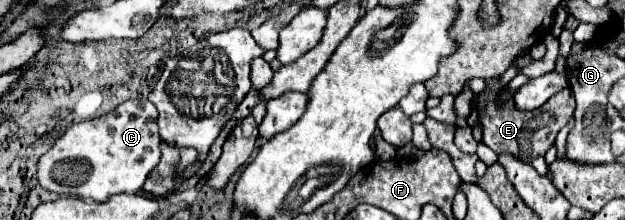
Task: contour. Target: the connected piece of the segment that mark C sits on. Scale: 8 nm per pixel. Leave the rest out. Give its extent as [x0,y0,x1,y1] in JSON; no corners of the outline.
[37,99,161,203]

